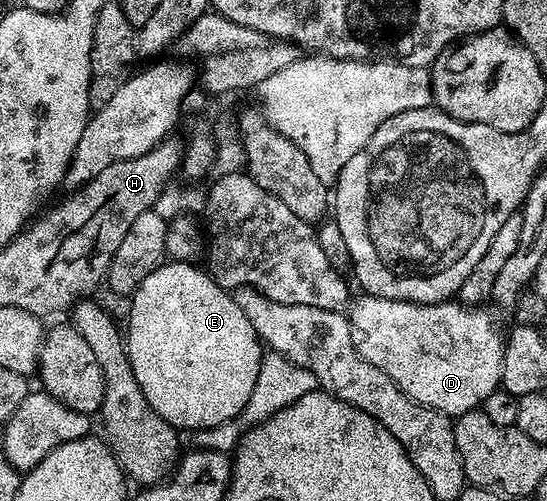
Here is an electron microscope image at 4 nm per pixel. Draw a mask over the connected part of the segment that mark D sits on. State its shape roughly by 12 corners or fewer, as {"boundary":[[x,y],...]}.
{"boundary":[[366,293],[357,353],[448,417],[500,390],[487,309]]}

